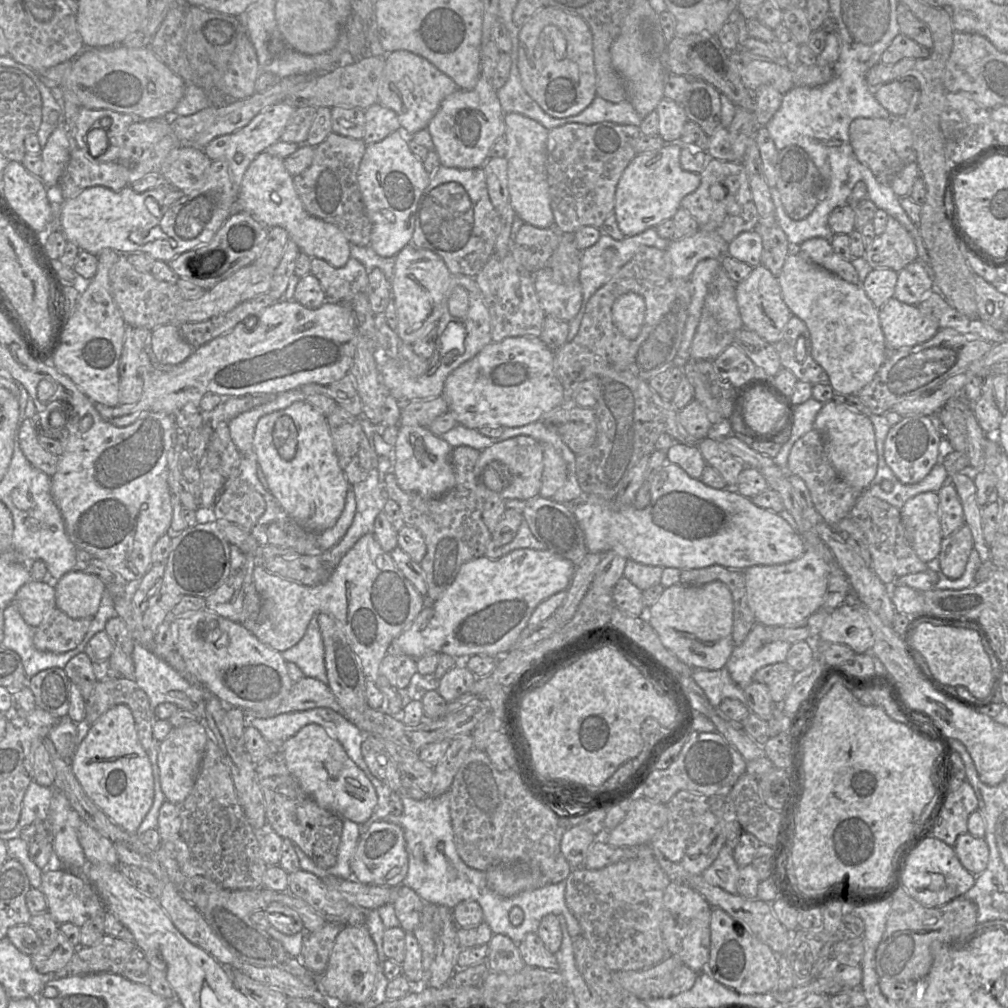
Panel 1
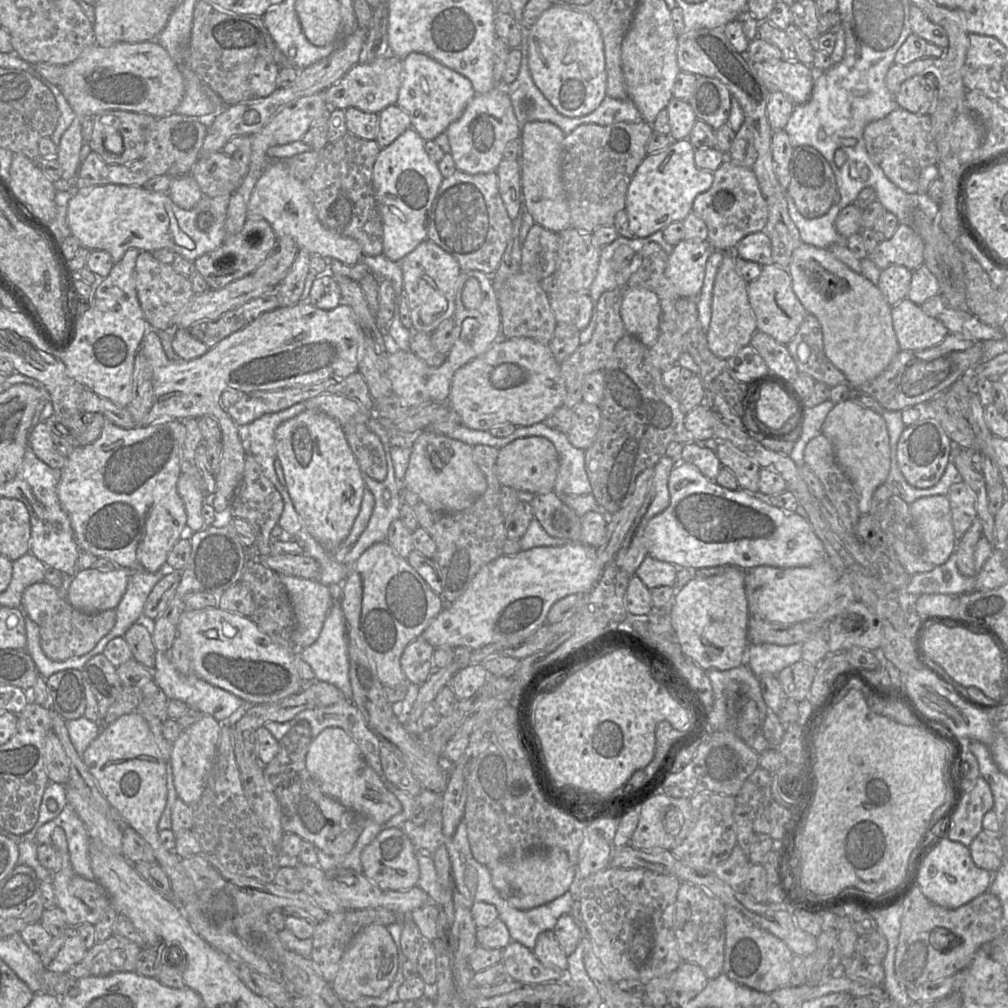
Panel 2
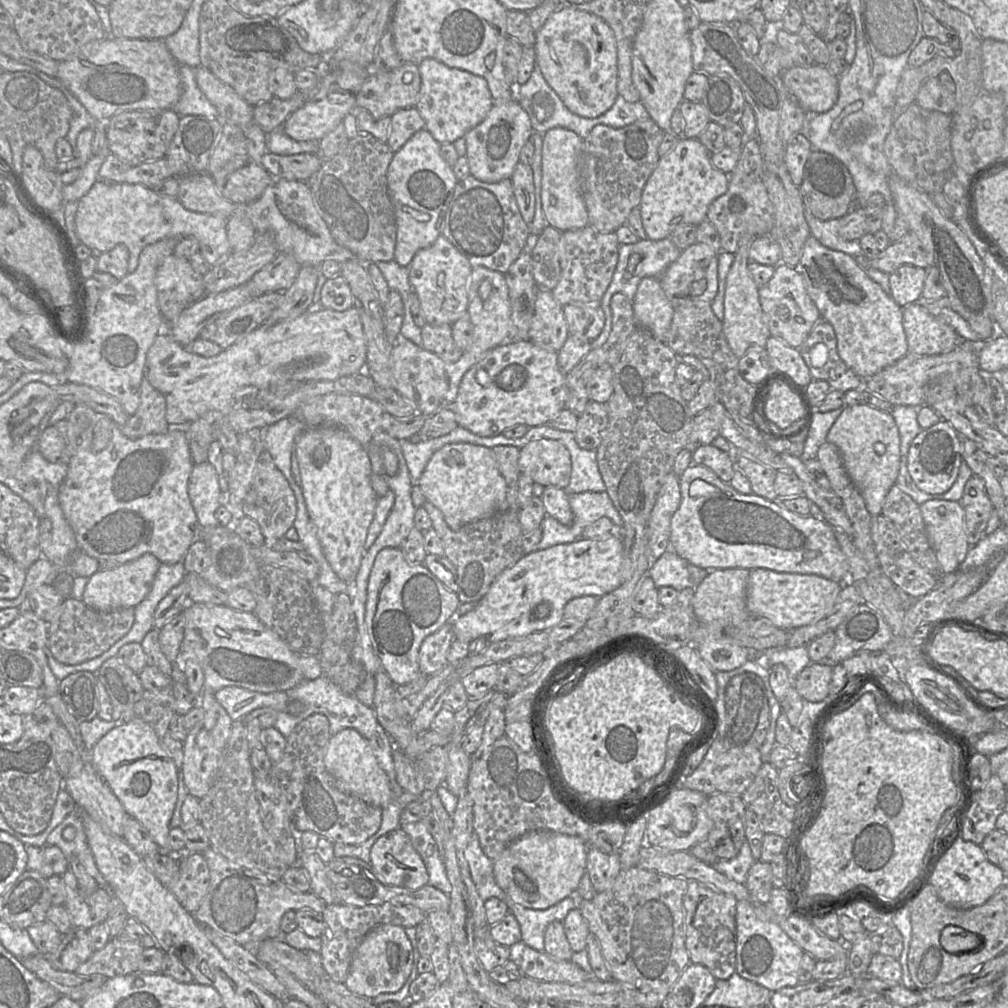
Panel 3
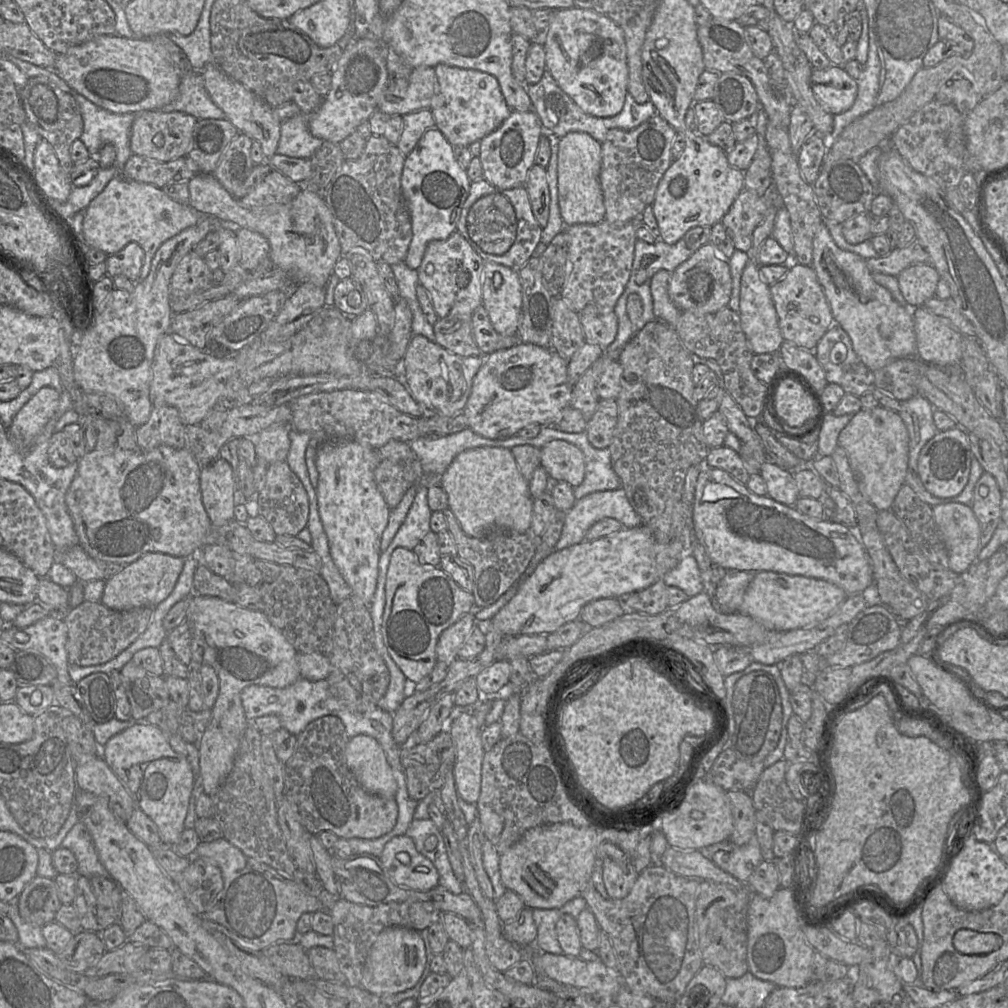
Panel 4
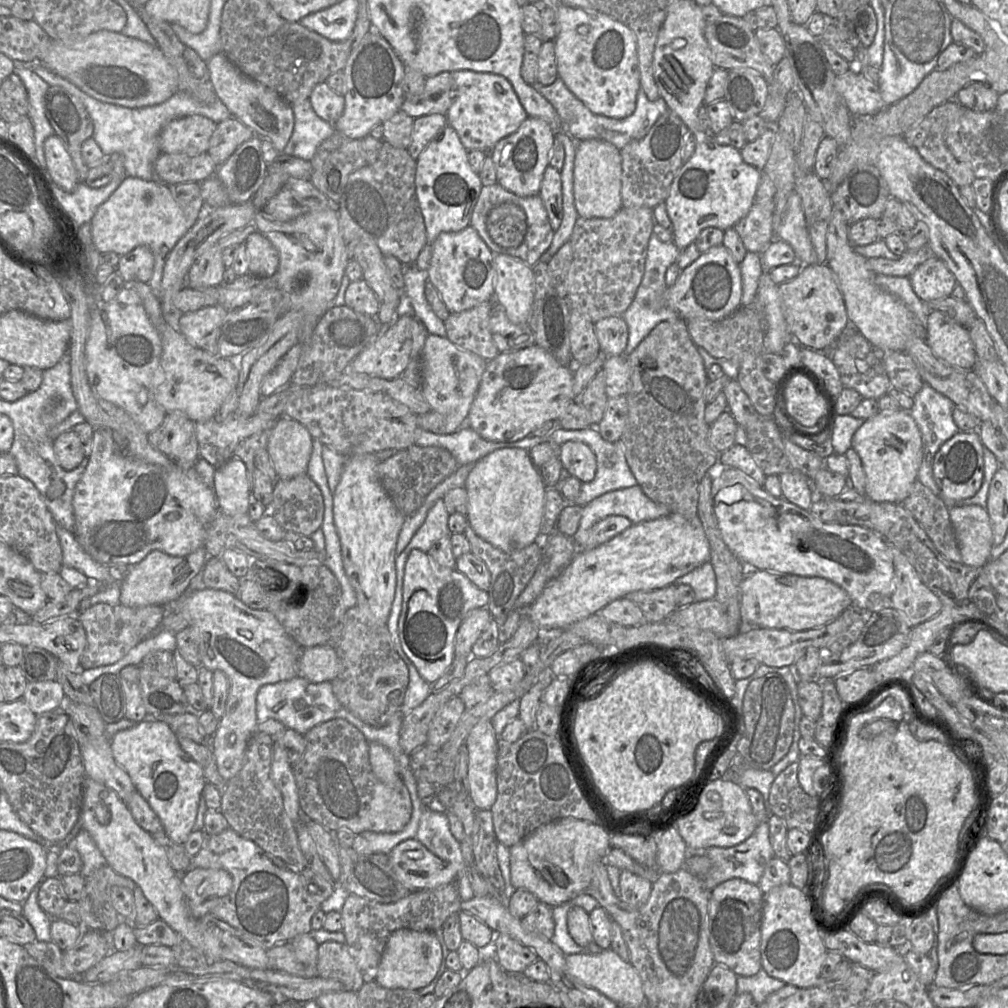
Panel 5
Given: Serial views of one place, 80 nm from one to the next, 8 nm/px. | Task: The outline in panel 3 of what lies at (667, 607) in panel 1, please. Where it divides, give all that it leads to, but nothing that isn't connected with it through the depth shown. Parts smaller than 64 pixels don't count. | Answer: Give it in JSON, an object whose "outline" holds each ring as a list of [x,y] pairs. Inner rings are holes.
{"outline":[[[743,568],[716,569],[710,572],[694,590],[692,605],[694,614],[698,620],[698,628],[693,632],[693,642],[684,645],[693,645],[706,663],[716,671],[731,671],[742,666],[749,660],[748,649],[737,644],[730,637],[723,634],[728,626],[736,626],[751,616],[746,605],[746,594],[750,570]]]}

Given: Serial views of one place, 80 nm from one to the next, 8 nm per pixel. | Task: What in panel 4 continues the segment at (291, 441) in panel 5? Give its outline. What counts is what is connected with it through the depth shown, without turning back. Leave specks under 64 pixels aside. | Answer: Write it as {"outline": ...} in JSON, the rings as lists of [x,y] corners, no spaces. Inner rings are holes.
{"outline":[[[279,423],[263,430],[256,437],[247,437],[253,440],[259,460],[267,464],[286,462],[290,450],[290,423]]]}

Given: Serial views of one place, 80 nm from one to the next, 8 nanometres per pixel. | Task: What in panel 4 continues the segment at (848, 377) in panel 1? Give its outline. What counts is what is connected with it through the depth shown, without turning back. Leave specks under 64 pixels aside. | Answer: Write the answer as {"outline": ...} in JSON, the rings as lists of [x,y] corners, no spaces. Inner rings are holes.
{"outline":[[[825,224],[814,238],[810,266],[824,290],[835,323],[847,333],[864,365],[877,371],[894,360],[915,356],[913,308],[900,305],[888,290],[874,281],[866,259],[839,248]]]}

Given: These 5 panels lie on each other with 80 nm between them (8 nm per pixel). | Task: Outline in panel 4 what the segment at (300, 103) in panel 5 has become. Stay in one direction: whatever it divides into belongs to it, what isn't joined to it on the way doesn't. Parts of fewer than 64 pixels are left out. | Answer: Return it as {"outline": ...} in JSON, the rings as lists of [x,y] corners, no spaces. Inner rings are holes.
{"outline":[[[301,112],[282,123],[277,146],[278,154],[295,158],[311,158],[324,140],[310,132],[308,119],[309,115]]]}

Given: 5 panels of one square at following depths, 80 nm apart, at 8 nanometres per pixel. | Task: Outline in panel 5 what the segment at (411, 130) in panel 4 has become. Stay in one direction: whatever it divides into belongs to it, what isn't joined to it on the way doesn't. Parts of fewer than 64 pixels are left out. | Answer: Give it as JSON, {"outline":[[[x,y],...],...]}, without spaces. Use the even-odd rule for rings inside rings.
{"outline":[[[429,114],[415,118],[407,152],[412,157],[418,157],[428,143],[446,126],[448,126],[446,115]]]}

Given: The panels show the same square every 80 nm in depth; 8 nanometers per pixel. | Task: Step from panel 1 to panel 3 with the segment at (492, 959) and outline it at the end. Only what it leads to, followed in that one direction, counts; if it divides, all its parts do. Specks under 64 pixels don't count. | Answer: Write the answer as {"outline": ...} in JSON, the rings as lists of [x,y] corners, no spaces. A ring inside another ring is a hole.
{"outline":[[[522,941],[509,948],[509,960],[518,966],[521,977],[564,983],[579,983],[593,978],[591,973],[587,973],[571,960],[555,958]]]}

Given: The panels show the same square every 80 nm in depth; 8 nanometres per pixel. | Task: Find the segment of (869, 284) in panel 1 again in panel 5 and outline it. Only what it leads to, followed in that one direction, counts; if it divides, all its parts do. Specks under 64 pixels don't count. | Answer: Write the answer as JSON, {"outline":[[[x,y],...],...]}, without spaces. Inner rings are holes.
{"outline":[[[932,257],[908,276],[915,294],[925,303],[950,297],[958,285],[945,263]]]}

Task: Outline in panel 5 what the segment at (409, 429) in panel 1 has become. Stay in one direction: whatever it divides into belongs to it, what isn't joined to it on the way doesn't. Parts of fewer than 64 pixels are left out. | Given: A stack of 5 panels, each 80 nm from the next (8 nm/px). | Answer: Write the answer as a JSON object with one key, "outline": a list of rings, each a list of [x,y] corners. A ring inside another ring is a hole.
{"outline":[[[501,448],[491,452],[472,465],[463,488],[468,496],[465,515],[477,536],[505,552],[536,541],[547,487],[527,450]]]}

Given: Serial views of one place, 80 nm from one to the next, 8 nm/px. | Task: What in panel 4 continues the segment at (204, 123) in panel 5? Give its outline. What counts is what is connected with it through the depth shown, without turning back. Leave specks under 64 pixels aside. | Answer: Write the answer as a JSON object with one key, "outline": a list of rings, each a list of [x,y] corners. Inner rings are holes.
{"outline":[[[149,110],[137,113],[130,133],[130,148],[134,155],[168,162],[187,157],[192,148],[193,130],[199,119],[184,112]]]}

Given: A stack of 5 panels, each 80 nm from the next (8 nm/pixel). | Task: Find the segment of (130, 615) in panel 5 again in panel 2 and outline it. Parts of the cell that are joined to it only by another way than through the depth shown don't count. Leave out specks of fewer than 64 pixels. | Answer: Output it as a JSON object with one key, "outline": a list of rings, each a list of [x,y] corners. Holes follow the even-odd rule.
{"outline":[[[67,601],[39,630],[40,647],[52,660],[66,661],[88,654],[106,636],[116,623],[115,609],[97,613],[84,613],[72,607]]]}

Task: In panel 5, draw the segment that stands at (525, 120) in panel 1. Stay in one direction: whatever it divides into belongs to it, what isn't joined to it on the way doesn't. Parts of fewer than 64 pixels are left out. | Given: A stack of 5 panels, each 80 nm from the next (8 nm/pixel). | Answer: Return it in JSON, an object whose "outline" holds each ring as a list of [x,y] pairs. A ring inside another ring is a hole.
{"outline":[[[597,139],[576,141],[573,164],[573,198],[579,218],[615,216],[622,209],[622,158],[613,145]]]}

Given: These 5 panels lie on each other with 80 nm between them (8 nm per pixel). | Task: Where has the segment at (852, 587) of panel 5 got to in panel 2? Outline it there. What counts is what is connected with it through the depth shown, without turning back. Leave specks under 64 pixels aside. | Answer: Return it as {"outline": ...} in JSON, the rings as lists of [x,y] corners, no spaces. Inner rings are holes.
{"outline":[[[675,462],[674,468],[671,470],[668,479],[668,488],[670,494],[670,502],[665,510],[656,516],[650,518],[644,528],[644,537],[647,540],[647,555],[657,560],[674,564],[677,567],[684,568],[704,568],[714,566],[739,566],[741,568],[752,568],[756,566],[772,566],[772,567],[803,567],[810,566],[818,561],[826,559],[826,551],[822,541],[815,534],[808,519],[800,512],[793,512],[776,507],[769,503],[766,499],[762,499],[763,494],[749,492],[744,489],[731,490],[720,486],[706,476],[693,464],[686,462]]]}

